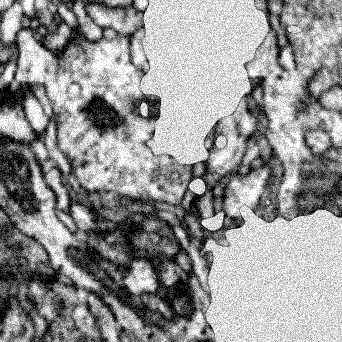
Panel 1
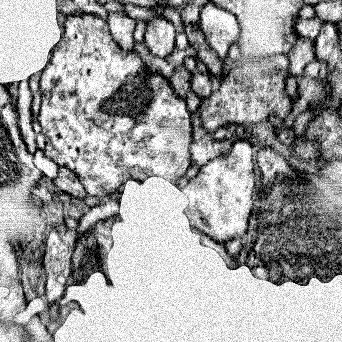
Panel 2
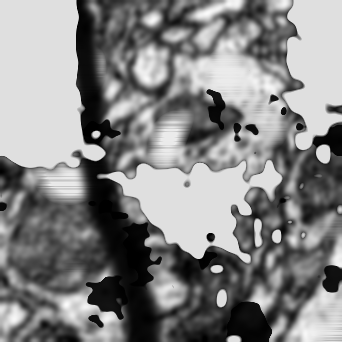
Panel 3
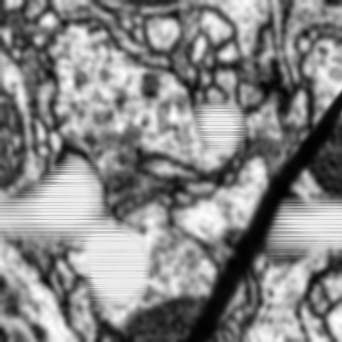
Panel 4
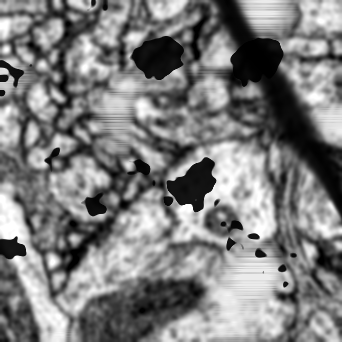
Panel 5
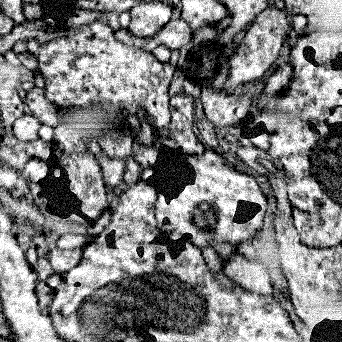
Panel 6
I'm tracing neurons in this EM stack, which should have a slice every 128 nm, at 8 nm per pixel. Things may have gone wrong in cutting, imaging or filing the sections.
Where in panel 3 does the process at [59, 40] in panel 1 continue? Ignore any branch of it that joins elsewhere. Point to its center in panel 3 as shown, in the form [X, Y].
[278, 69]

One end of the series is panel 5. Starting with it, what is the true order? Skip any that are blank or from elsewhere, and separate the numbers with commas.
5, 6, 4, 2, 3, 1

